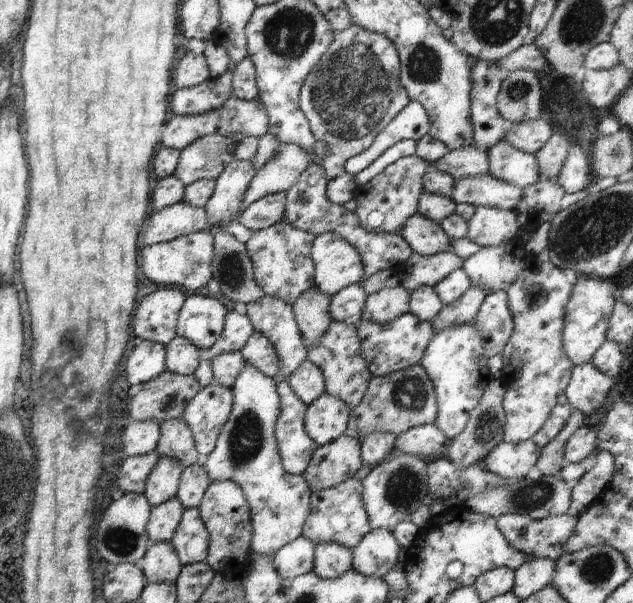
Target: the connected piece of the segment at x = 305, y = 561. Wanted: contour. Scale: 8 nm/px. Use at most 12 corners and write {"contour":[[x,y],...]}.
{"contour":[[298,537],[274,556],[283,579],[313,570],[315,544]]}

